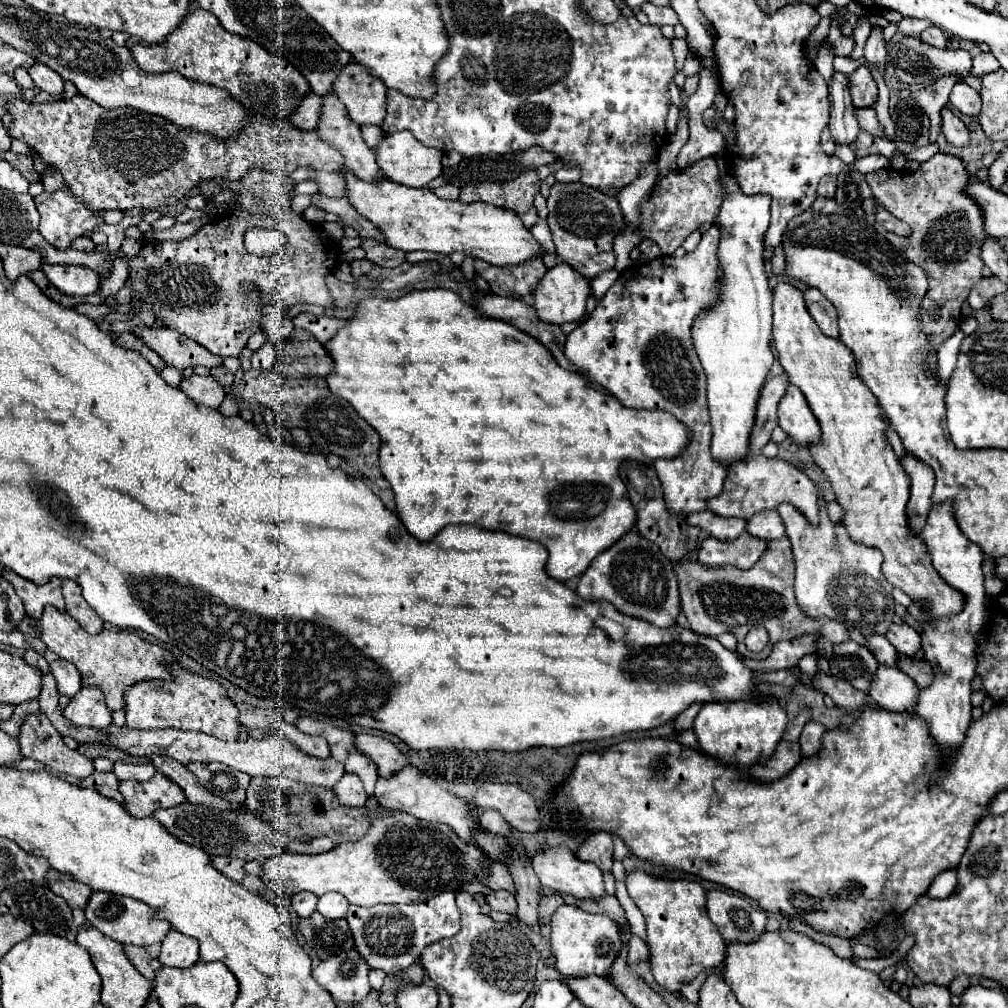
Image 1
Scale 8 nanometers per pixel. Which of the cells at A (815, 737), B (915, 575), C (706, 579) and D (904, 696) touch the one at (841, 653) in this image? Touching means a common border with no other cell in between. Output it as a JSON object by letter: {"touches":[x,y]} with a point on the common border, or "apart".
{"A":"apart","B":"apart","C":{"touches":[842,641]},"D":{"touches":[873,678]}}

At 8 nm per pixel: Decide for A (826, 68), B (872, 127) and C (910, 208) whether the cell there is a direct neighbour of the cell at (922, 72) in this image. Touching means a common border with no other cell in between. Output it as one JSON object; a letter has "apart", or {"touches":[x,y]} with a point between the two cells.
{"A":"apart","B":"apart","C":"apart"}

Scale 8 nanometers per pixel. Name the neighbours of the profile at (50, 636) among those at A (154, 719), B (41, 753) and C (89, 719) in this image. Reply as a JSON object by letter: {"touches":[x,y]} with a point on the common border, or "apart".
{"A":{"touches":[149,680]},"B":"apart","C":{"touches":[103,695]}}

